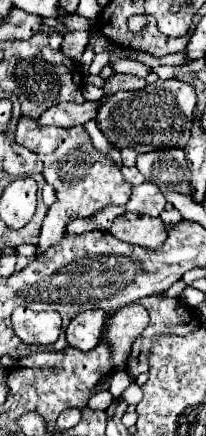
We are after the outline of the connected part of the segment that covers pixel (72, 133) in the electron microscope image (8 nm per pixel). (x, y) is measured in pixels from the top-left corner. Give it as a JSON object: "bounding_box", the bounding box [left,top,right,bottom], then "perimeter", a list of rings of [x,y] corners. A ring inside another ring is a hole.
{"bounding_box":[17,116,131,256],"perimeter":[[[21,116],[17,124],[17,142],[39,156],[39,160],[45,164],[43,176],[57,192],[57,202],[49,208],[43,220],[35,256],[41,256],[41,252],[47,252],[49,246],[57,244],[65,236],[65,226],[69,222],[91,216],[105,206],[121,206],[127,202],[131,194],[131,184],[125,182],[119,166],[111,158],[99,154],[93,148],[91,138],[83,126],[73,126],[67,130],[57,126],[41,128],[33,118]]]}

